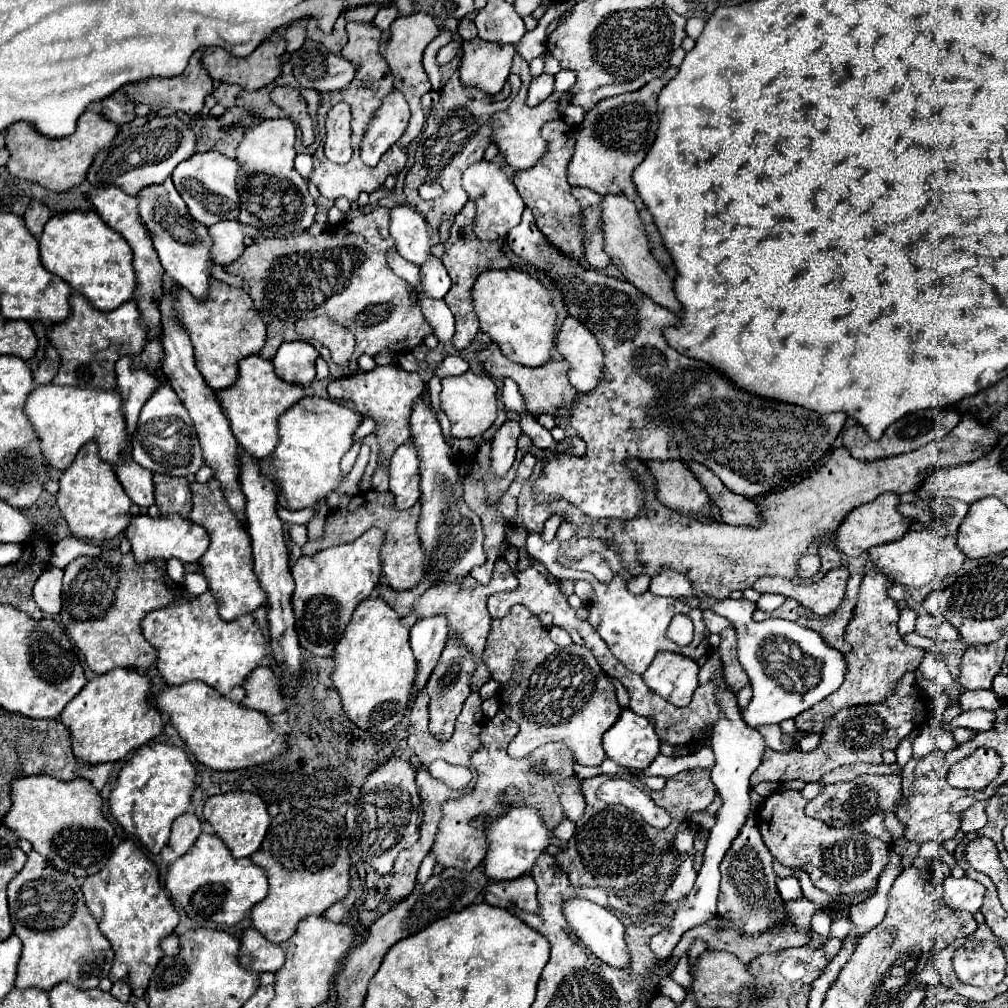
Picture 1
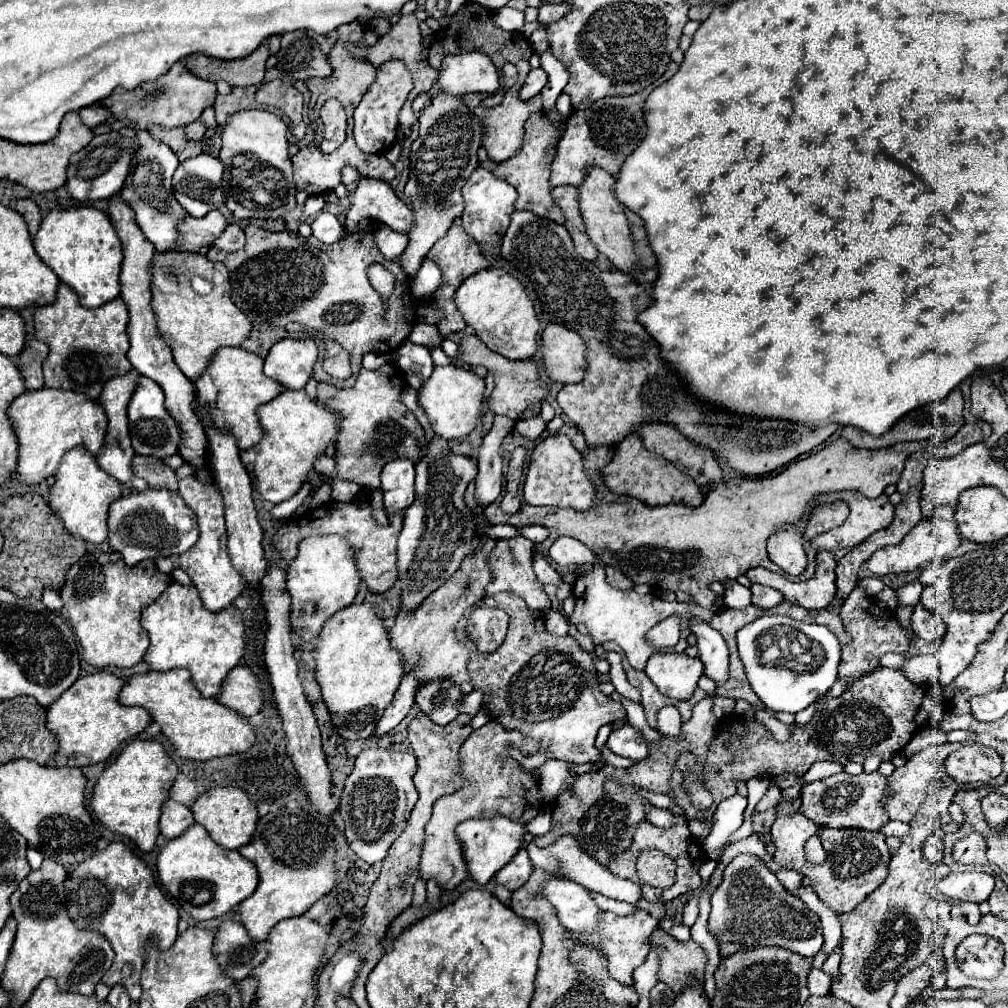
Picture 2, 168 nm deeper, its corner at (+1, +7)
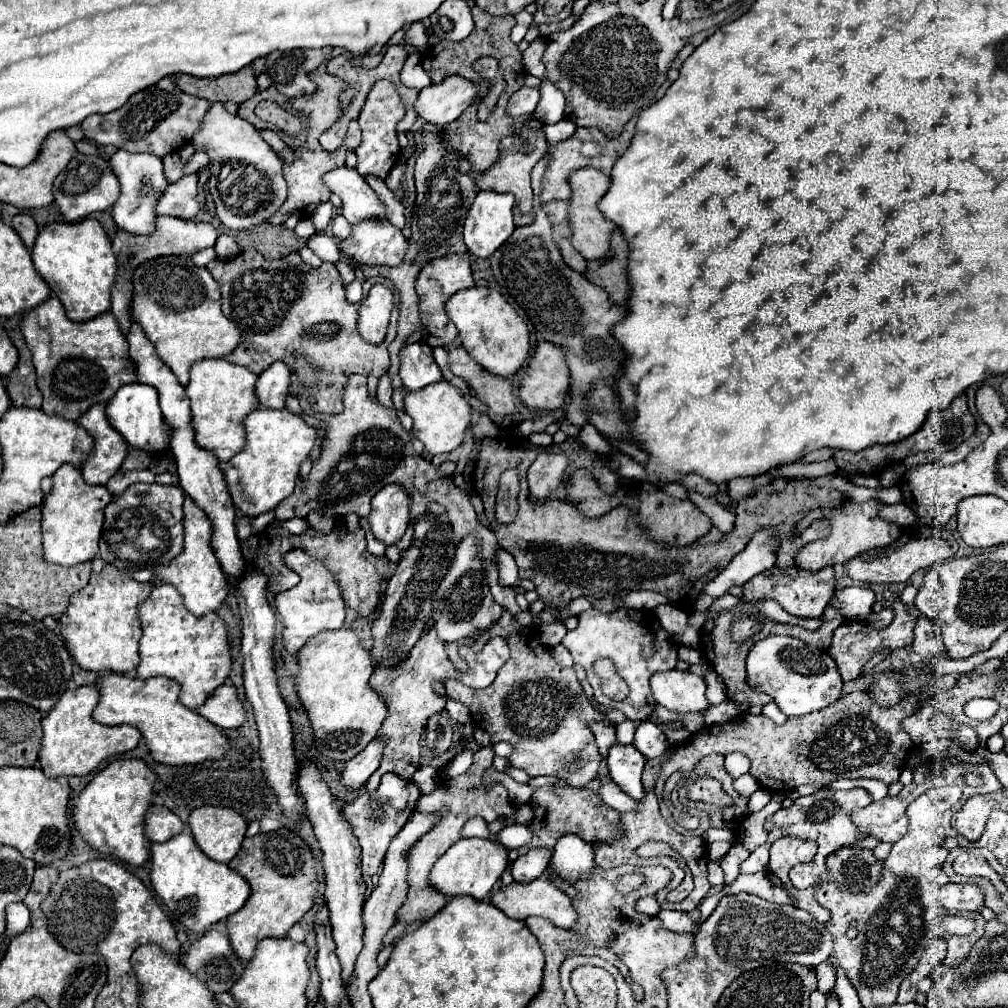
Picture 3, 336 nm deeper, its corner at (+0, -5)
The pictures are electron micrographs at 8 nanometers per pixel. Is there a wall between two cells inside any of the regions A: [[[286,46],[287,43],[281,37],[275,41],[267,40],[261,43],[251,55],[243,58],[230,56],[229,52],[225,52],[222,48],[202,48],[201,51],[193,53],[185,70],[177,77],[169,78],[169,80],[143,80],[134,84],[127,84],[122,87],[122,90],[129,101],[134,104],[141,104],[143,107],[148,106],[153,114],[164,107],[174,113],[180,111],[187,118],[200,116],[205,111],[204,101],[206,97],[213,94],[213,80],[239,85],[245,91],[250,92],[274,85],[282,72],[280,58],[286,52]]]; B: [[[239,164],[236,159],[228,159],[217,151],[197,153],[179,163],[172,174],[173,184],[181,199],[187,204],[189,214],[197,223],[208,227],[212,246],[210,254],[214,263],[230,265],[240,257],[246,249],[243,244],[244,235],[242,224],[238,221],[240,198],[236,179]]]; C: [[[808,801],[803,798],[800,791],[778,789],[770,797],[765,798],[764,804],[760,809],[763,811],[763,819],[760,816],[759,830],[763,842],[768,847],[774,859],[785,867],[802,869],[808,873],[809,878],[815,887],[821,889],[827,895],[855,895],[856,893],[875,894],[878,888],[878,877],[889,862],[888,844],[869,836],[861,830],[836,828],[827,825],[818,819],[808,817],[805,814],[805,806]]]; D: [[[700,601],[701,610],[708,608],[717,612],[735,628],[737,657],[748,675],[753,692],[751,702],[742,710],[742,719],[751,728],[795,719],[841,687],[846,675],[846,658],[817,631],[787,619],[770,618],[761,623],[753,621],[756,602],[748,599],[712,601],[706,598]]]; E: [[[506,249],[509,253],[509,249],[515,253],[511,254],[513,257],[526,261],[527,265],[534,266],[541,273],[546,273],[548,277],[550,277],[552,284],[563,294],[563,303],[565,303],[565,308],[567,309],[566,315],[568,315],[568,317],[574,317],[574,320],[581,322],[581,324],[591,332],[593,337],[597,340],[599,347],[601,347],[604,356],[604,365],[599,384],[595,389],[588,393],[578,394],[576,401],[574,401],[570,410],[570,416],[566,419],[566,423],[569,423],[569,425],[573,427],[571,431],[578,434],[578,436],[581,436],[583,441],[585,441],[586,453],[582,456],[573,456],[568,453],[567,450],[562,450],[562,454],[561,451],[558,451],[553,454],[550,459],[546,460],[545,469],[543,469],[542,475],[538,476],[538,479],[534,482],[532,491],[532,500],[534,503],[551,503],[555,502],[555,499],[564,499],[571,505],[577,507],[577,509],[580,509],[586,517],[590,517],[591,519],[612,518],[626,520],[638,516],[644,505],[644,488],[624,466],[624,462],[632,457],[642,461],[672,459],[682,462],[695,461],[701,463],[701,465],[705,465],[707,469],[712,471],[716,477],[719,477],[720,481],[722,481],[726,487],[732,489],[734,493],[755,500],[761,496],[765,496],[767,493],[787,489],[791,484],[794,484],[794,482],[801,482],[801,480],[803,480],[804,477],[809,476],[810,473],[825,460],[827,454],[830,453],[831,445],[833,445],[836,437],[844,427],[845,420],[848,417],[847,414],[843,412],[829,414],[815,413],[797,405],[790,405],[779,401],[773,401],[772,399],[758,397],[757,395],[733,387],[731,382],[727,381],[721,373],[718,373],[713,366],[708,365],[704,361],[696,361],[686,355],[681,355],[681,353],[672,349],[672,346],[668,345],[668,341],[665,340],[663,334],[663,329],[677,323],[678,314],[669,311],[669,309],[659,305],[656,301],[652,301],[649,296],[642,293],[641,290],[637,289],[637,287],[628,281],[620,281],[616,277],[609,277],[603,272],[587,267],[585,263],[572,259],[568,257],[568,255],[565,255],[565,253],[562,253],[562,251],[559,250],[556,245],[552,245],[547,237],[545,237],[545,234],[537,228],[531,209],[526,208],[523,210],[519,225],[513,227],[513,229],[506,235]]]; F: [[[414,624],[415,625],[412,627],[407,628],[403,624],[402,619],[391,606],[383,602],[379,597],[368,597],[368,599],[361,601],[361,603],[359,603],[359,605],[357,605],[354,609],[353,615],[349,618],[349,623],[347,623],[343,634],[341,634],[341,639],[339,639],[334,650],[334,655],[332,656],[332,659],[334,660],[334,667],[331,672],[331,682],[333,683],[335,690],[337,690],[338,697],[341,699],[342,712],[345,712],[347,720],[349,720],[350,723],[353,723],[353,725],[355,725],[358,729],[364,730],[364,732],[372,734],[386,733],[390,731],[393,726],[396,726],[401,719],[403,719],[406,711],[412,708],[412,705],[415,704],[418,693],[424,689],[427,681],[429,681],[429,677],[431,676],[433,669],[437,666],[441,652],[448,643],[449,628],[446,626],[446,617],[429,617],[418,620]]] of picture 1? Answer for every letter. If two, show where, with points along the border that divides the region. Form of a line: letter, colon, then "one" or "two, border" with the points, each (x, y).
A: two, border (199, 52), (201, 66), (212, 80)
B: two, border (237, 220), (221, 219), (208, 227)
C: one
D: one
E: one
F: two, border (410, 628), (408, 641), (416, 671), (406, 702), (408, 708)

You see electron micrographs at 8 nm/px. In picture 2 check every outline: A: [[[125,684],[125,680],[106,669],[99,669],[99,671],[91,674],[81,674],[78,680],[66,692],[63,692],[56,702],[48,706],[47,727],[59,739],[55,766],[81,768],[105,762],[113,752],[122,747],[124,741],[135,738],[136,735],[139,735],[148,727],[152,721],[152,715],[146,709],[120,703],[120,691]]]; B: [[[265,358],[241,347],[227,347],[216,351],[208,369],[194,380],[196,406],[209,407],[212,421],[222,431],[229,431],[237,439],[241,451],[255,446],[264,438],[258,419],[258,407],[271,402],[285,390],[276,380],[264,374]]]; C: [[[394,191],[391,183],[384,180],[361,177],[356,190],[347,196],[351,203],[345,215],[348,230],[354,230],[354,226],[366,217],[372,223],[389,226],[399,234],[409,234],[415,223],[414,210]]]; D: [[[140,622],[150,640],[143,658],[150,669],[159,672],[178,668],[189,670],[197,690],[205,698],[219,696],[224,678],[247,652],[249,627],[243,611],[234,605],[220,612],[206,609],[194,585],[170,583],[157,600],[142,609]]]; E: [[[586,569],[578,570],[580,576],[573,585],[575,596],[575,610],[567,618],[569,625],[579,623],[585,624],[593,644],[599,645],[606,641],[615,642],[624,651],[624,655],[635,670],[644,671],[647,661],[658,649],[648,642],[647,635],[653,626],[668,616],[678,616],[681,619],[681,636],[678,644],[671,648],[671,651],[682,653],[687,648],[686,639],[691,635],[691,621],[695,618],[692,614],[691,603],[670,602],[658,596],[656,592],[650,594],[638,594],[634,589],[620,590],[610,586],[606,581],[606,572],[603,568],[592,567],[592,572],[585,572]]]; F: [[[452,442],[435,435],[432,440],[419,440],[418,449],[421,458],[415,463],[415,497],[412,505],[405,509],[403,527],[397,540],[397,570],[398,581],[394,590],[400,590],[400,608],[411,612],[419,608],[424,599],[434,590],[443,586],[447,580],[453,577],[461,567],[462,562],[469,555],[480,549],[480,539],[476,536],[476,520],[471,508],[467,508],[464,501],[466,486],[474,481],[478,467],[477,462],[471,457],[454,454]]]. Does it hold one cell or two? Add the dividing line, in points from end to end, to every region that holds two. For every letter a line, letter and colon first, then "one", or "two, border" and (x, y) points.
A: one
B: one
C: one
D: one
E: one
F: one

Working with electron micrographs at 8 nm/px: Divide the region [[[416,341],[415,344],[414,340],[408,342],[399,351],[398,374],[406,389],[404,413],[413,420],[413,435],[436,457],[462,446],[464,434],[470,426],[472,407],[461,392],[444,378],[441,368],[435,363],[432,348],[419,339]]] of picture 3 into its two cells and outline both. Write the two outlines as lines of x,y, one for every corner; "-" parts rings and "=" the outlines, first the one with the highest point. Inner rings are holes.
416,339
399,351
398,374
406,391
414,392
424,386
446,381
441,368
435,363
432,348
=
448,380
436,382
421,390
406,391
404,396
404,413
413,420
413,435
433,457
453,452
455,448
462,446
464,434
470,426
472,407
453,384

